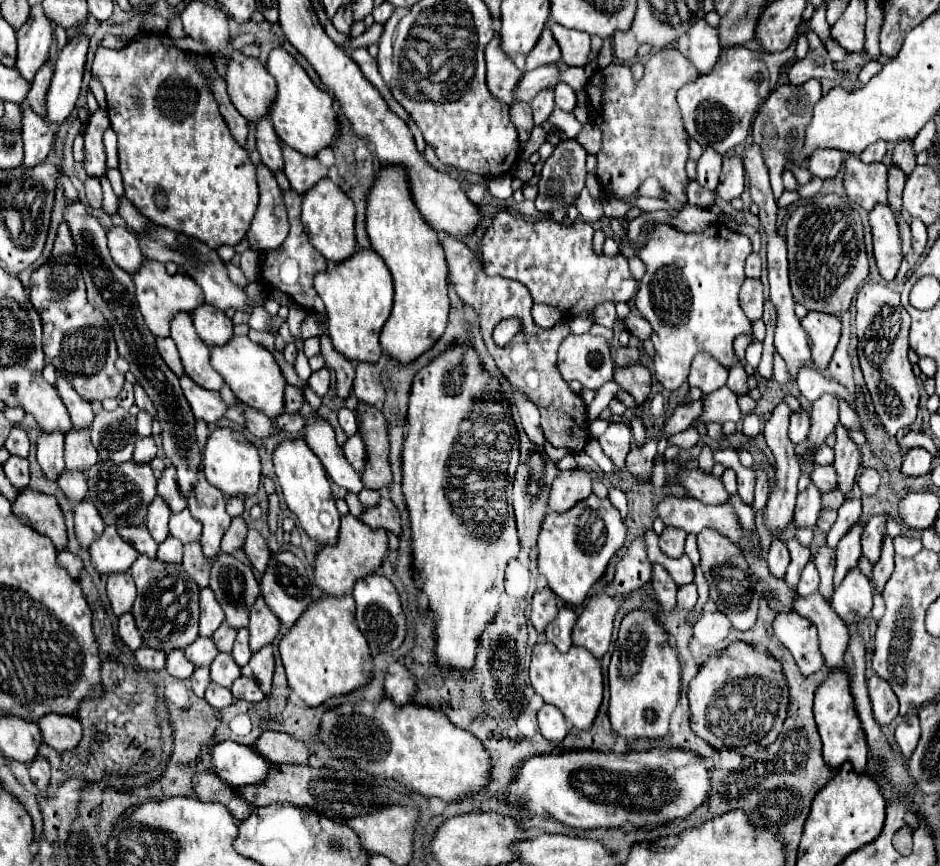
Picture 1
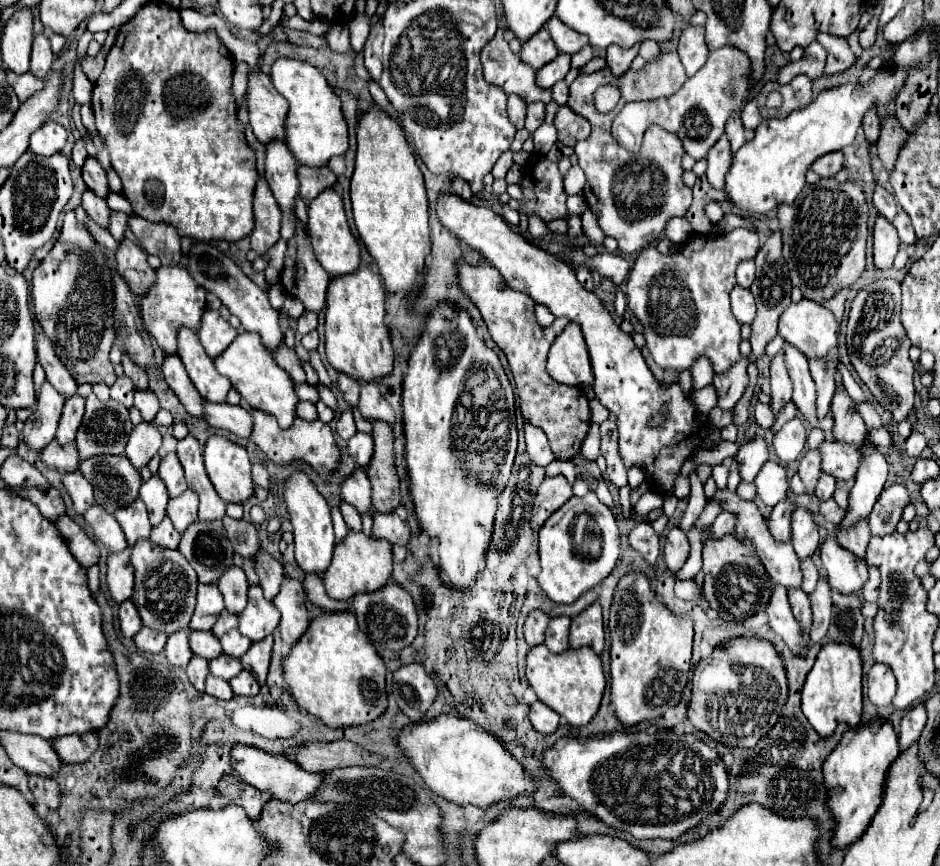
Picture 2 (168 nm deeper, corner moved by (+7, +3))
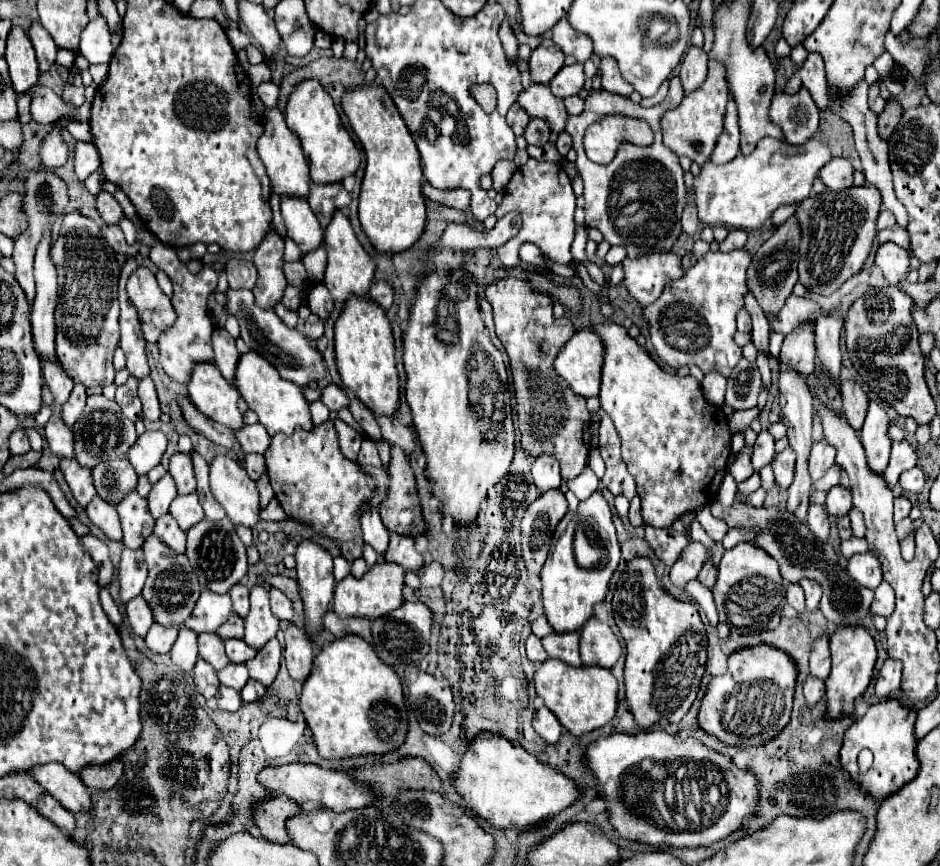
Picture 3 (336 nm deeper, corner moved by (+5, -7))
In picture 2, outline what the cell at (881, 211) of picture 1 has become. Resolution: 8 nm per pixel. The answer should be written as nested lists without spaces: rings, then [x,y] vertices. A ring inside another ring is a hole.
[[[878,216],[874,226],[874,264],[880,270],[888,270],[900,248],[900,238],[896,228],[884,218]]]

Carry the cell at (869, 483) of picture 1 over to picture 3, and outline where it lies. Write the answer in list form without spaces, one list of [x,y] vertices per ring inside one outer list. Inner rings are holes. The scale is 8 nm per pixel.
[[[834,464],[812,488],[814,490],[830,490],[832,486],[836,486],[840,482],[840,472],[842,472],[842,468],[838,464]]]

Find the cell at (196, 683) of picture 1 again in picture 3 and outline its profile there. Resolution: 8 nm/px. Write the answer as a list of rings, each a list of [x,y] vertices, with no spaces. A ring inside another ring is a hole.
[[[198,660],[196,666],[194,666],[194,684],[196,684],[196,690],[206,698],[206,700],[212,700],[220,682],[218,682],[218,676],[216,676],[216,670],[204,662],[204,660]]]

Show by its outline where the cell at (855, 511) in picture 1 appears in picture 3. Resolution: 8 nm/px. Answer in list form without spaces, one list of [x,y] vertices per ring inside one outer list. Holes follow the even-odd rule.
[[[870,552],[852,556],[852,558],[848,560],[846,572],[848,572],[848,576],[850,576],[854,582],[858,582],[860,586],[870,588],[870,590],[874,590],[874,588],[882,582],[882,572],[880,572],[878,560],[876,560]]]

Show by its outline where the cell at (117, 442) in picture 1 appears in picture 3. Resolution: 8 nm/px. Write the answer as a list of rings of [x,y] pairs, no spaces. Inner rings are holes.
[[[90,396],[86,402],[86,410],[82,412],[82,418],[78,418],[78,422],[72,428],[74,432],[74,444],[76,444],[76,460],[84,466],[84,468],[94,468],[98,466],[102,460],[108,458],[116,458],[128,452],[128,448],[136,442],[138,434],[134,428],[134,422],[130,422],[120,406],[114,400],[100,396]]]

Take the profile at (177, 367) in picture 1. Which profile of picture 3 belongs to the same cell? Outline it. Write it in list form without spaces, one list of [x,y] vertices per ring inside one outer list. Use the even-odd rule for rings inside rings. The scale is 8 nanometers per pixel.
[[[178,396],[178,404],[180,404],[182,412],[184,412],[186,422],[188,422],[198,434],[206,436],[208,440],[212,440],[212,442],[216,442],[216,444],[220,444],[220,446],[226,446],[226,448],[234,450],[240,458],[244,458],[242,450],[238,450],[238,442],[236,442],[236,438],[232,436],[232,430],[230,430],[230,428],[226,428],[226,426],[222,426],[222,424],[206,418],[206,416],[194,406],[194,402],[190,402],[186,396]]]

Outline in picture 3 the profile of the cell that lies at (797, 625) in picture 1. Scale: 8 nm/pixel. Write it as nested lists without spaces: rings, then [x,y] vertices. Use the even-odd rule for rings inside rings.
[[[788,584],[786,588],[786,600],[788,604],[798,612],[806,612],[806,602],[804,602],[804,590],[798,586],[798,584]]]

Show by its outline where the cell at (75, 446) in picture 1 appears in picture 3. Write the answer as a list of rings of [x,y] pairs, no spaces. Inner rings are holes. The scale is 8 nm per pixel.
[[[76,384],[70,398],[68,398],[68,402],[66,402],[66,406],[64,406],[64,410],[62,410],[62,420],[68,428],[72,428],[74,422],[82,416],[84,406],[86,406],[86,388]]]

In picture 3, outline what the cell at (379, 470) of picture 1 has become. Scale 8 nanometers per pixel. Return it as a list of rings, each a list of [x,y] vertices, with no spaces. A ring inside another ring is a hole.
[[[392,446],[390,454],[392,454],[390,466],[388,466],[390,488],[386,498],[378,506],[380,518],[390,532],[408,534],[408,536],[424,534],[426,524],[416,496],[416,484],[414,484],[410,462],[404,450],[398,446]]]

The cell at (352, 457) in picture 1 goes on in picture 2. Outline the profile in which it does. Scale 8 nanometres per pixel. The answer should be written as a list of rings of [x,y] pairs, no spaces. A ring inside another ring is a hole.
[[[354,434],[348,440],[348,454],[360,464],[360,466],[368,466],[372,454],[374,454],[374,440],[370,434]]]

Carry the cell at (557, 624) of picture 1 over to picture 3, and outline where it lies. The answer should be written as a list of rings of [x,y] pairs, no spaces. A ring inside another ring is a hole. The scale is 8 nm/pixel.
[[[552,632],[542,640],[542,644],[550,658],[562,660],[570,666],[582,666],[578,654],[578,640],[580,640],[578,632],[562,632],[562,634]]]

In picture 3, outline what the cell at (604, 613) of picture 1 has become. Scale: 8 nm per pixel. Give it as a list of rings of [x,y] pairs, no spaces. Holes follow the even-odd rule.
[[[590,618],[580,628],[580,658],[582,664],[612,668],[620,658],[620,640],[606,622]]]

